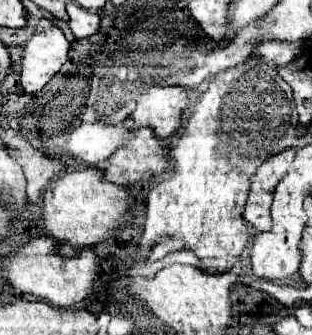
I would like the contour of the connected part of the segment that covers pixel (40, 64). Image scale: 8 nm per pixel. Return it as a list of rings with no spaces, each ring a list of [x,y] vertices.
[[[39,19],[33,35],[21,47],[19,83],[27,93],[35,93],[67,61],[67,39],[49,19]]]

